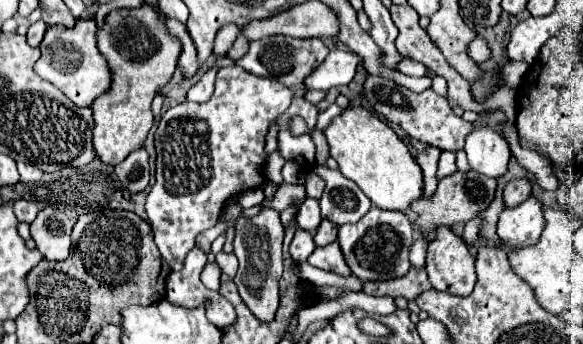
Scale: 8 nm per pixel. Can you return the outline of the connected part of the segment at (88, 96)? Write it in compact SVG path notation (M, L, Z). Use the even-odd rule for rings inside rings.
M77 20L73 28L51 26L45 32L41 42L41 58L35 62L35 72L57 86L73 104L91 106L97 96L101 96L111 86L111 74L107 60L99 54L95 46L95 22L93 20Z

